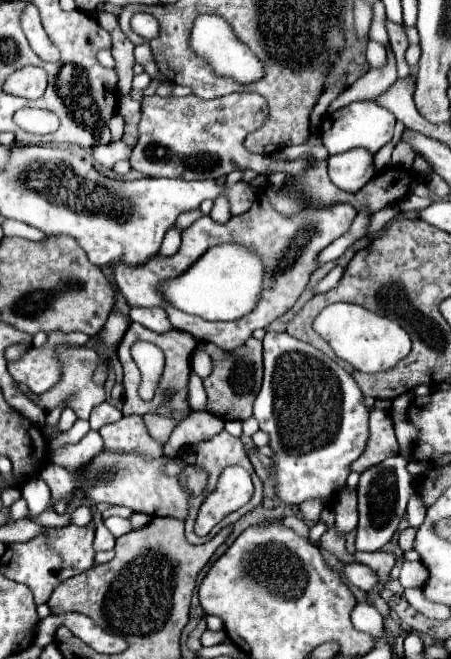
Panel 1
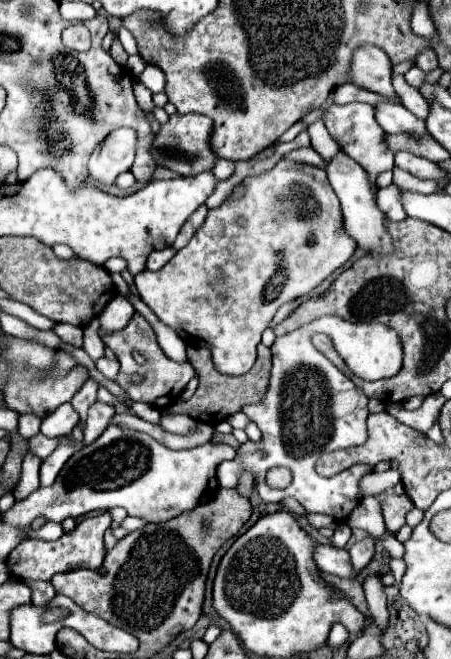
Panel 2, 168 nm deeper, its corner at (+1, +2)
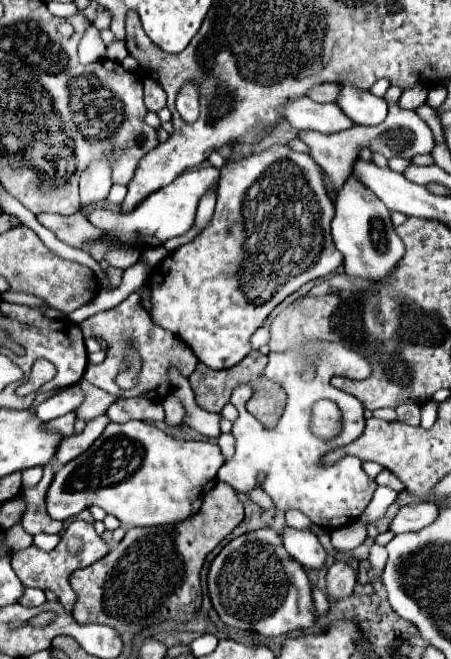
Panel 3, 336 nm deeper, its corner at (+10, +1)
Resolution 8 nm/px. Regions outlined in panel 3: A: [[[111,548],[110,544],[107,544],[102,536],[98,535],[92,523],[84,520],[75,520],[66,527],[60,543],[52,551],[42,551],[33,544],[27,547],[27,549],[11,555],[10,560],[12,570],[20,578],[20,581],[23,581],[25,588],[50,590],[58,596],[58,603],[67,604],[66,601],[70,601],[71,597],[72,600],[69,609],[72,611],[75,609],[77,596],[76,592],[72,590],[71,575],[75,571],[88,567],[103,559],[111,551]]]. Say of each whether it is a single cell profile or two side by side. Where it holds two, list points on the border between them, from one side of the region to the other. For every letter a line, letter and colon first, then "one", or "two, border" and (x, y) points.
A: one

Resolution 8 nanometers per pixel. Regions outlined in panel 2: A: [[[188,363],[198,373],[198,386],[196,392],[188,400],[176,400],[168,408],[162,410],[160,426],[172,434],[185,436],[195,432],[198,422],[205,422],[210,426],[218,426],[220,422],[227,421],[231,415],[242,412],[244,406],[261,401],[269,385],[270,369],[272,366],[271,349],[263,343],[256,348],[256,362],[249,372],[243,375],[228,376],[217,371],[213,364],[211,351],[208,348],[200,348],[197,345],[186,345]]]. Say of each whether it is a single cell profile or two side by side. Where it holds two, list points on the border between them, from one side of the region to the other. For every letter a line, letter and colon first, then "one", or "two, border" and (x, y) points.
A: two, border (162, 413), (183, 413), (190, 415), (198, 421)

